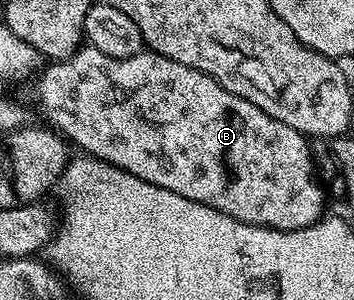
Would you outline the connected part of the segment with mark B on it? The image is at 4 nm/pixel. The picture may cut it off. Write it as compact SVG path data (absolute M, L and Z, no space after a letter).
M82 45L71 57L58 59L45 66L40 68L36 76L36 79L38 78L37 103L45 114L44 122L64 136L74 148L81 147L77 149L84 154L91 155L94 159L102 159L104 163L123 169L151 185L162 187L171 193L179 193L179 197L187 197L191 201L199 201L207 207L219 209L227 213L227 217L235 217L235 221L243 221L247 225L294 231L318 223L326 214L327 191L322 180L315 174L315 160L310 140L295 129L291 129L291 125L283 125L283 121L275 121L275 117L263 113L263 109L251 105L251 101L223 89L223 85L219 85L210 75L205 75L199 69L179 65L179 61L171 61L148 49L143 49L138 55L126 59L112 59L107 57L107 53L99 53L99 49L88 45Z

